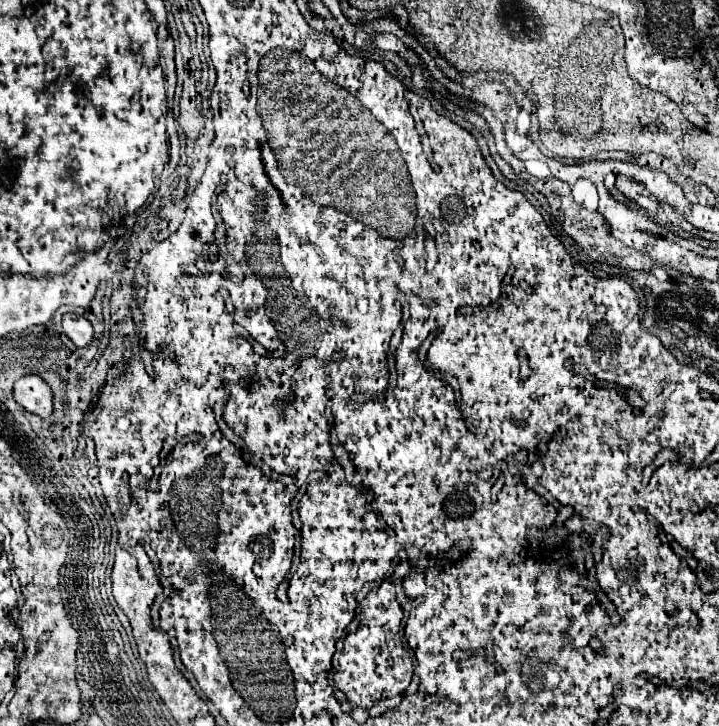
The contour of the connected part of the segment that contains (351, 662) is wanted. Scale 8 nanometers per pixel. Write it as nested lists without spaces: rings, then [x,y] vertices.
[[[385,580],[385,587],[391,590],[391,600],[383,600],[383,604],[377,605],[379,621],[376,625],[372,623],[370,635],[363,635],[365,637],[345,634],[344,651],[348,651],[348,662],[344,662],[346,669],[337,669],[334,673],[334,688],[342,691],[354,708],[364,704],[373,706],[379,698],[404,694],[414,675],[412,657],[404,648],[399,634],[403,609],[396,600],[394,583]]]

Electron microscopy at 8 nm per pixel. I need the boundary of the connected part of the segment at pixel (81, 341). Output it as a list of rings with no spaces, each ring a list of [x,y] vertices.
[[[68,311],[62,319],[62,325],[64,325],[64,333],[72,339],[72,343],[76,347],[86,347],[92,339],[94,339],[94,333],[92,333],[92,325],[86,317],[82,315],[76,315],[72,311]]]

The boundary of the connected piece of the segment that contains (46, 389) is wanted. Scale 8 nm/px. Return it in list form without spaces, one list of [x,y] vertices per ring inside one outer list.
[[[38,375],[20,377],[14,383],[14,399],[26,411],[30,411],[34,415],[40,415],[40,417],[50,417],[52,411],[54,411],[52,409],[52,389]]]

